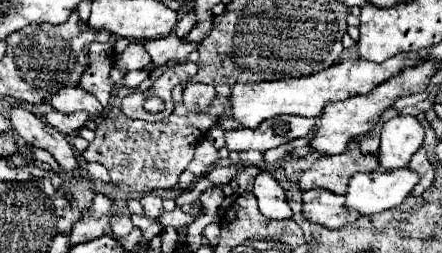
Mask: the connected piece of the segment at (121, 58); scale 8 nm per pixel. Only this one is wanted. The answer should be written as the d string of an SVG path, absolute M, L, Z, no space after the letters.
M133 42L125 48L123 54L117 56L115 60L115 68L117 70L123 70L123 72L129 72L129 70L143 70L147 64L151 62L149 54L145 52L143 44L141 42Z

